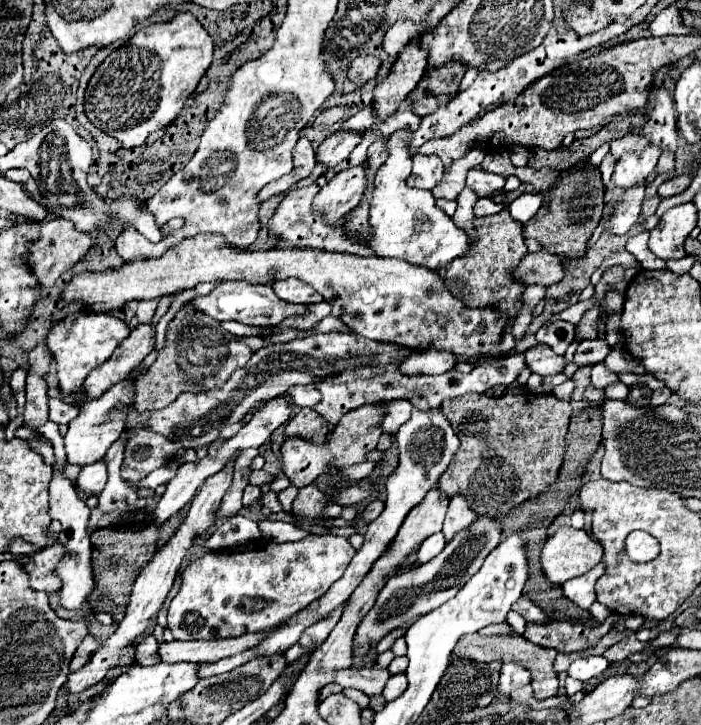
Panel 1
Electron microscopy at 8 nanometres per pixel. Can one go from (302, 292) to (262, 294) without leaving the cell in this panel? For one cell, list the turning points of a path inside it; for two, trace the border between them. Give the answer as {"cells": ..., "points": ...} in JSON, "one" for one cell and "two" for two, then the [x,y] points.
{"cells":"two","points":[[272,285],[273,291],[275,291],[275,293],[279,296],[279,299],[282,299],[287,303],[294,303],[300,306],[308,306]]}

